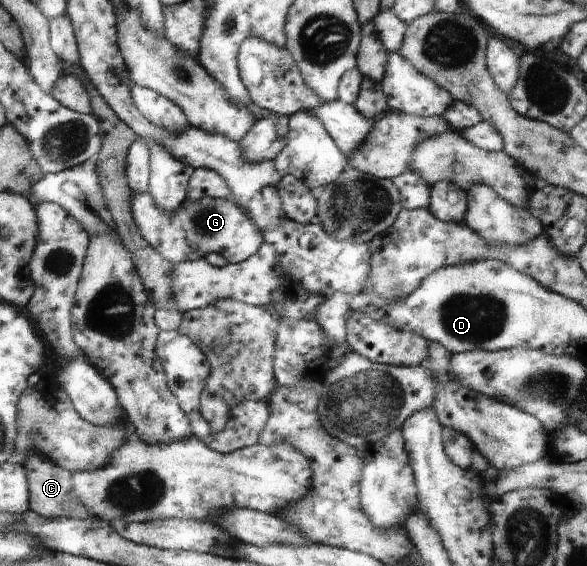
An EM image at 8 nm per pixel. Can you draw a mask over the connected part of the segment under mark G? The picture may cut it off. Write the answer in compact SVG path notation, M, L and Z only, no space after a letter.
M136 192L133 194L131 205L134 207L135 224L138 229L142 227L142 237L150 237L150 245L154 245L158 253L170 257L170 261L176 264L200 260L208 255L208 249L210 254L222 255L228 264L237 264L254 256L258 252L258 247L265 243L263 233L258 231L256 223L239 208L238 204L231 201L204 196L197 200L186 199L176 209L163 210L155 204L154 198L148 192Z

